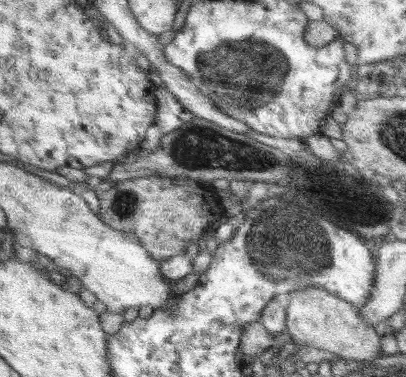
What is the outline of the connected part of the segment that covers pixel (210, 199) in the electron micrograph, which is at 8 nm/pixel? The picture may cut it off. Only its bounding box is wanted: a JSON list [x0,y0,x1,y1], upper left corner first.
[98,175,225,261]

